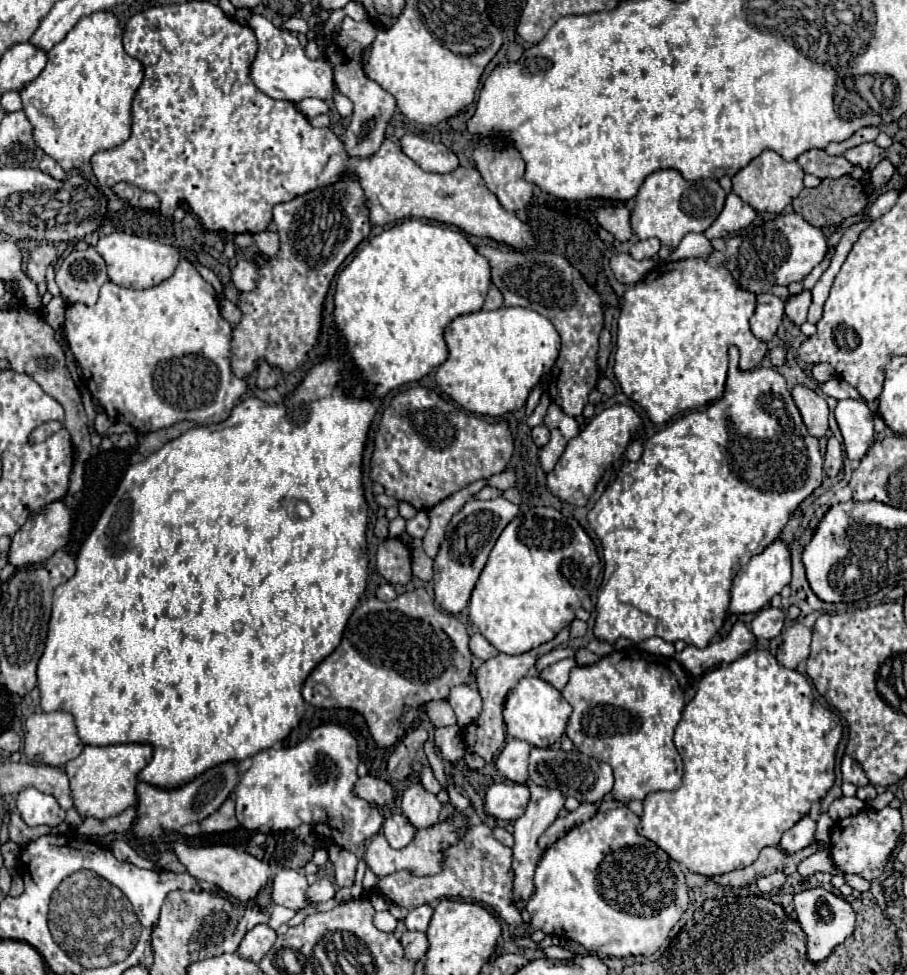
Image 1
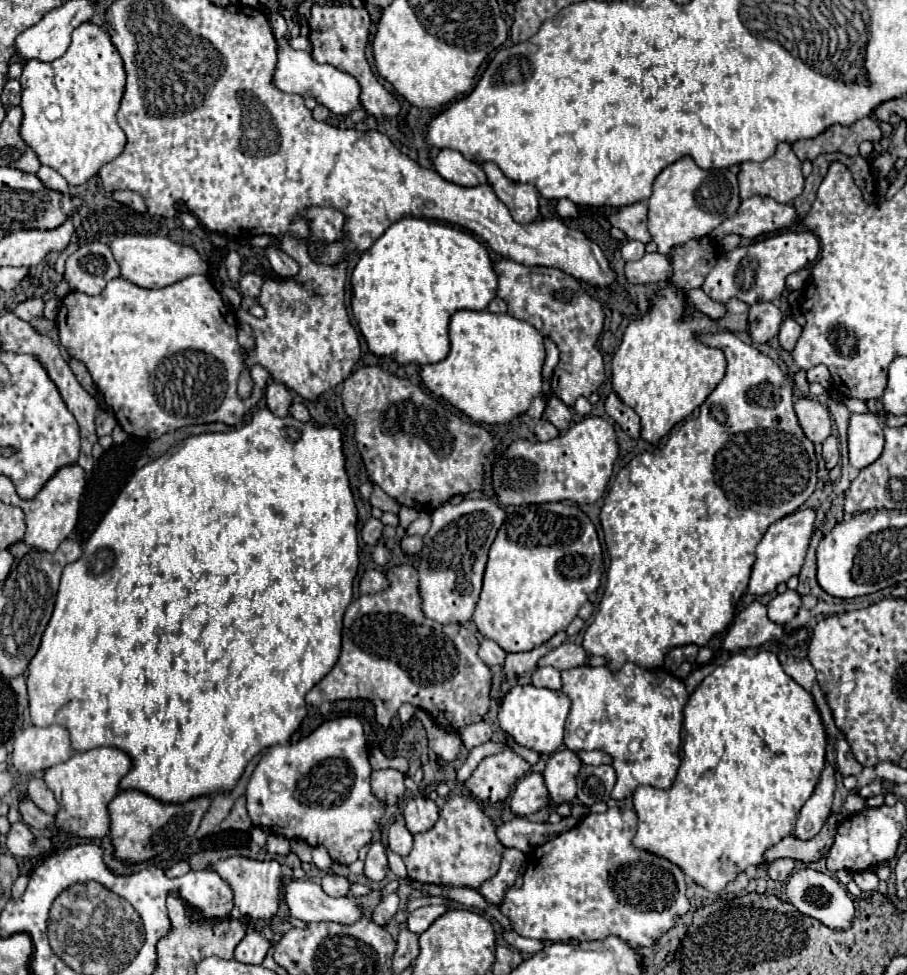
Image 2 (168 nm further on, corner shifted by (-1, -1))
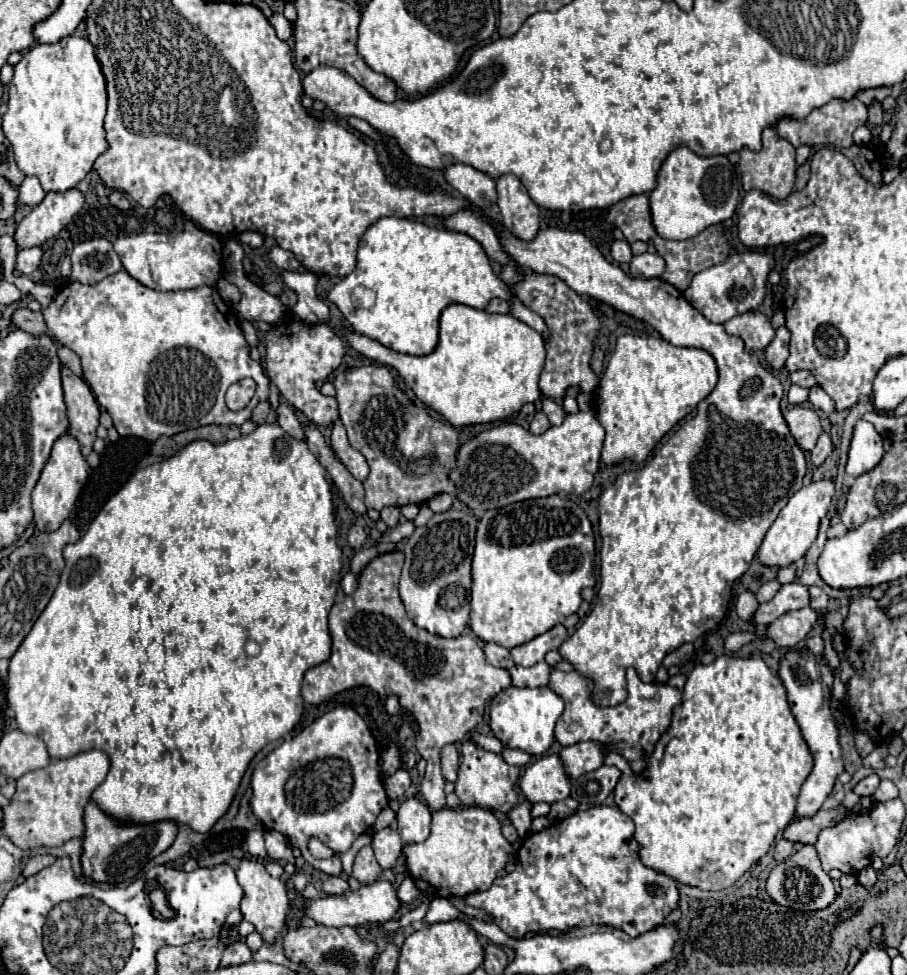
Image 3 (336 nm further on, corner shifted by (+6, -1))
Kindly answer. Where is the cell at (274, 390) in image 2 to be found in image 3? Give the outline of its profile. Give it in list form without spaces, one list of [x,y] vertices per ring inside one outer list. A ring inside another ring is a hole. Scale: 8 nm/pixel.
[[[280,403],[276,407],[276,415],[278,415],[278,425],[284,427],[284,431],[288,431],[290,435],[296,435],[298,439],[304,437],[304,431],[302,431],[302,425],[294,413],[294,409],[286,403]]]

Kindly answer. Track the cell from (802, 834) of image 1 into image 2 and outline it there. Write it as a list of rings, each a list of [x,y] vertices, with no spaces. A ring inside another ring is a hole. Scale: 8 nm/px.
[[[825,763],[825,769],[821,773],[821,779],[813,795],[807,799],[807,803],[799,811],[799,819],[793,831],[795,837],[811,839],[819,833],[819,829],[823,827],[825,819],[831,813],[833,791],[835,791],[835,767],[831,763]]]

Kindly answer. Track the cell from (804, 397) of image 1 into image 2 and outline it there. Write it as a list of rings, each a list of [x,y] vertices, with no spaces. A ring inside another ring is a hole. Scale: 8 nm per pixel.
[[[799,399],[795,403],[795,413],[799,419],[799,425],[807,439],[811,439],[815,445],[821,445],[827,435],[831,435],[831,417],[827,405],[823,405],[817,399]]]

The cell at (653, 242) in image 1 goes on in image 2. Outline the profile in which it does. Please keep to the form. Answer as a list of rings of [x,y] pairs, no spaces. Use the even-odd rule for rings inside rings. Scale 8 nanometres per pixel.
[[[627,241],[621,247],[621,255],[625,261],[635,261],[645,255],[645,245],[641,241]]]

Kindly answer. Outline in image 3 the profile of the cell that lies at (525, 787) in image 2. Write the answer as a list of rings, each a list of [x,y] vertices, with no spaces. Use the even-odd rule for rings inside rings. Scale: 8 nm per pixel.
[[[548,755],[528,765],[520,777],[520,793],[532,805],[566,799],[570,795],[570,779],[564,775],[558,755]]]

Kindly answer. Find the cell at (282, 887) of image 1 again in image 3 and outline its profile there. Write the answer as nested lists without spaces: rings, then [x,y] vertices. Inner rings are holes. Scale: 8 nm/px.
[[[376,881],[372,885],[360,887],[358,891],[352,891],[350,895],[328,895],[328,897],[320,895],[316,899],[306,899],[304,913],[306,917],[326,927],[346,927],[346,925],[358,927],[362,923],[372,923],[372,921],[384,923],[394,917],[398,907],[400,907],[400,901],[396,897],[396,887],[386,881]]]

